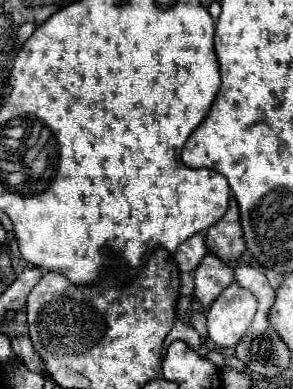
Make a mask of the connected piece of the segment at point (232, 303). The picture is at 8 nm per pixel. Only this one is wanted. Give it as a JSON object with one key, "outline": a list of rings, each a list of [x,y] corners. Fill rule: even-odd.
{"outline":[[[231,283],[207,311],[209,339],[217,347],[235,347],[245,335],[257,309],[257,299],[251,291]]]}

